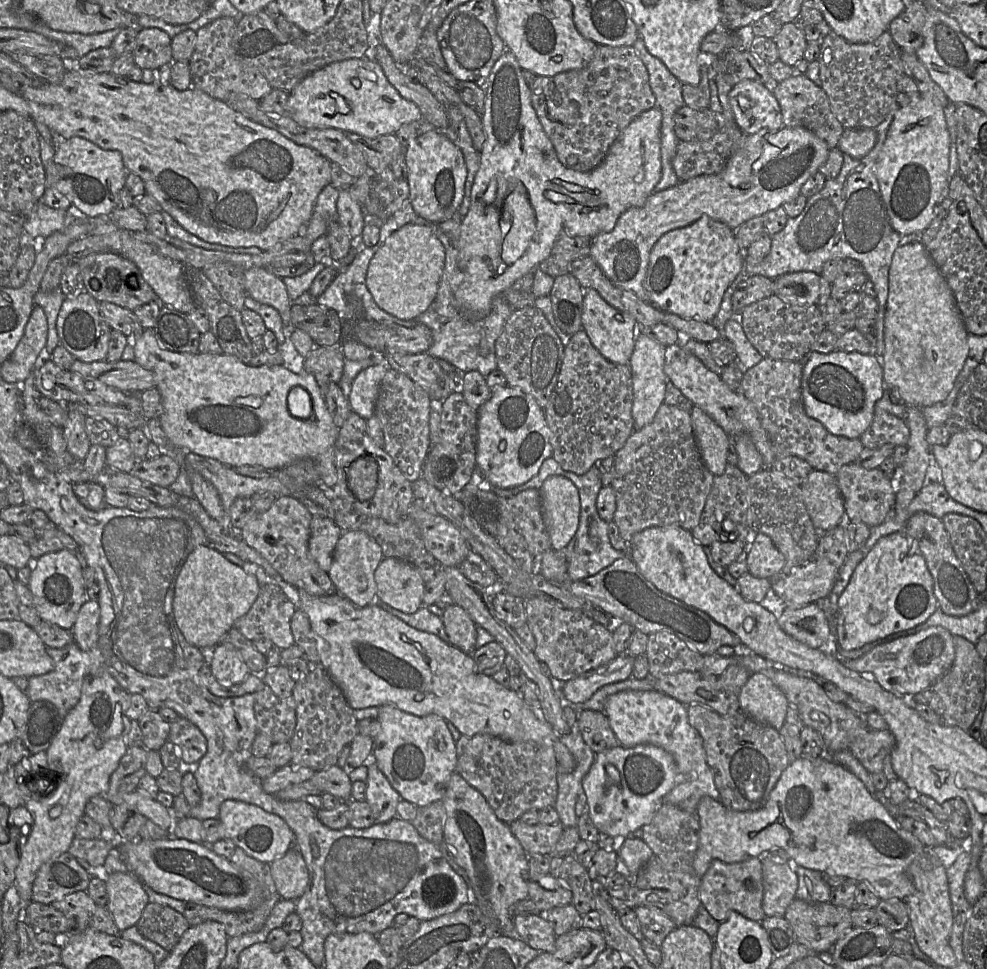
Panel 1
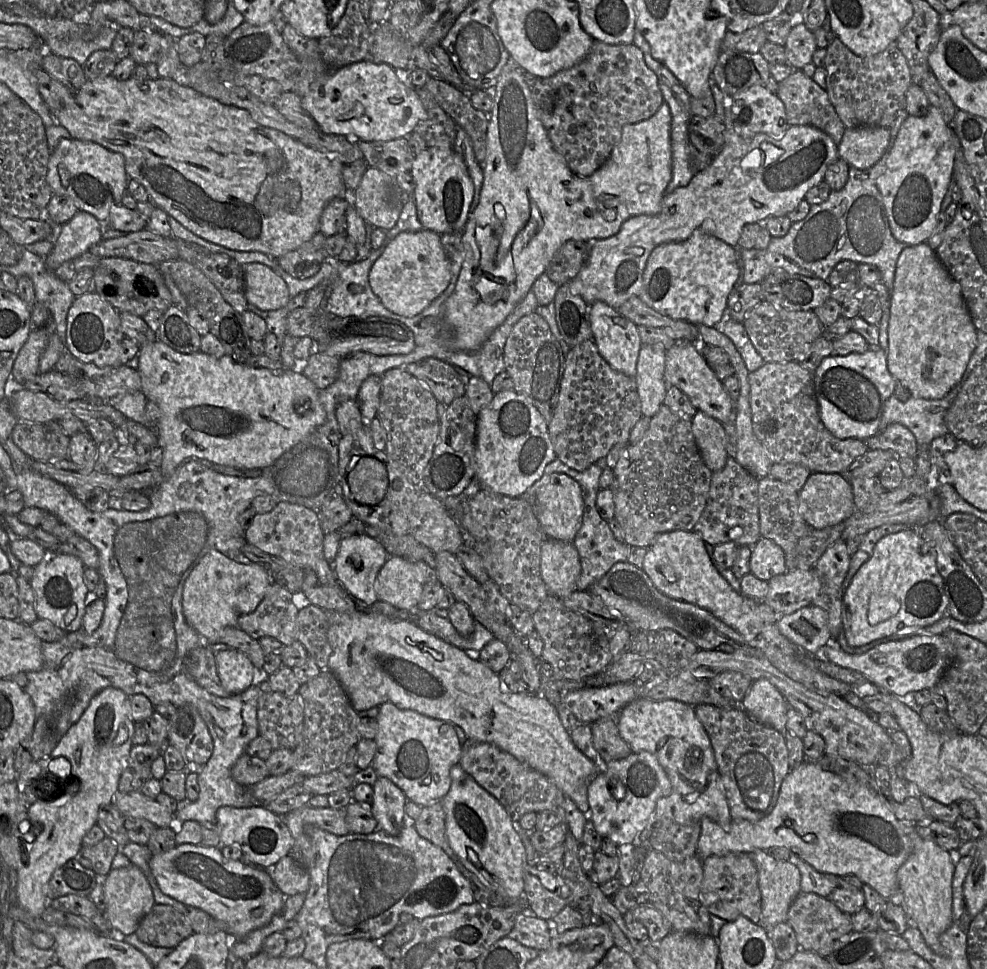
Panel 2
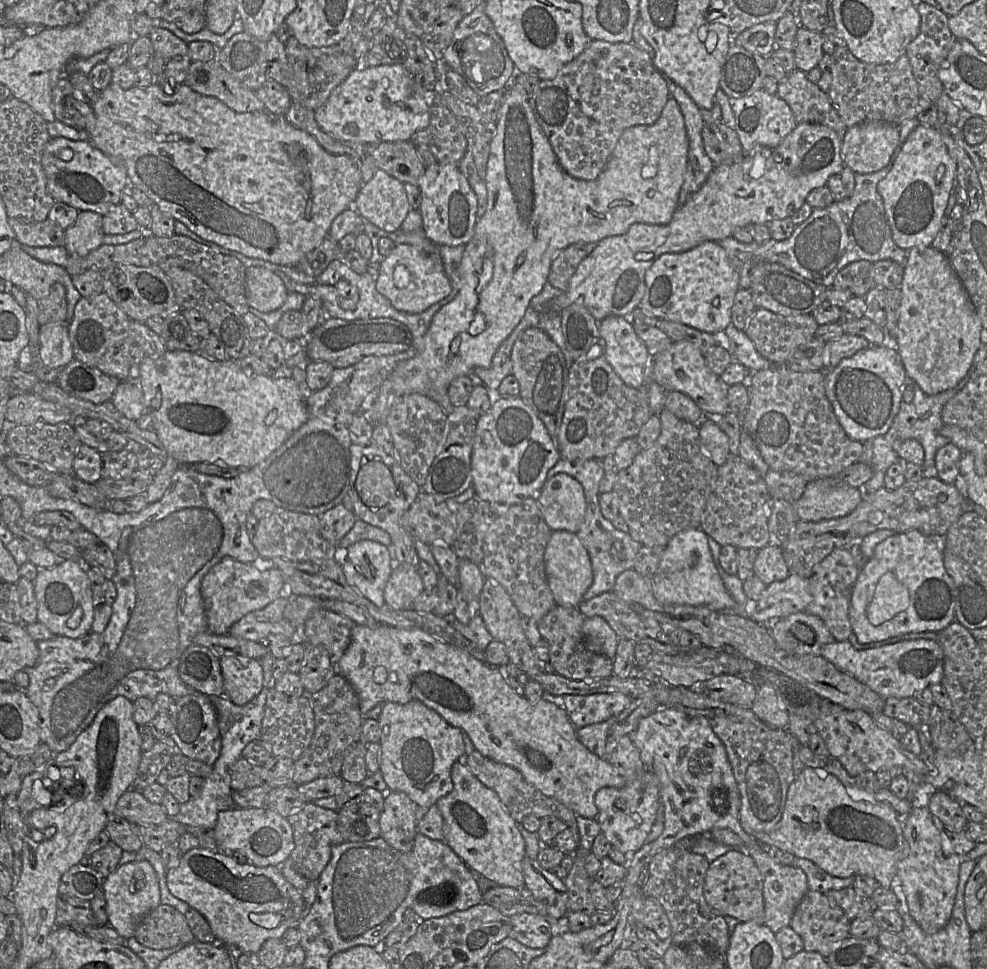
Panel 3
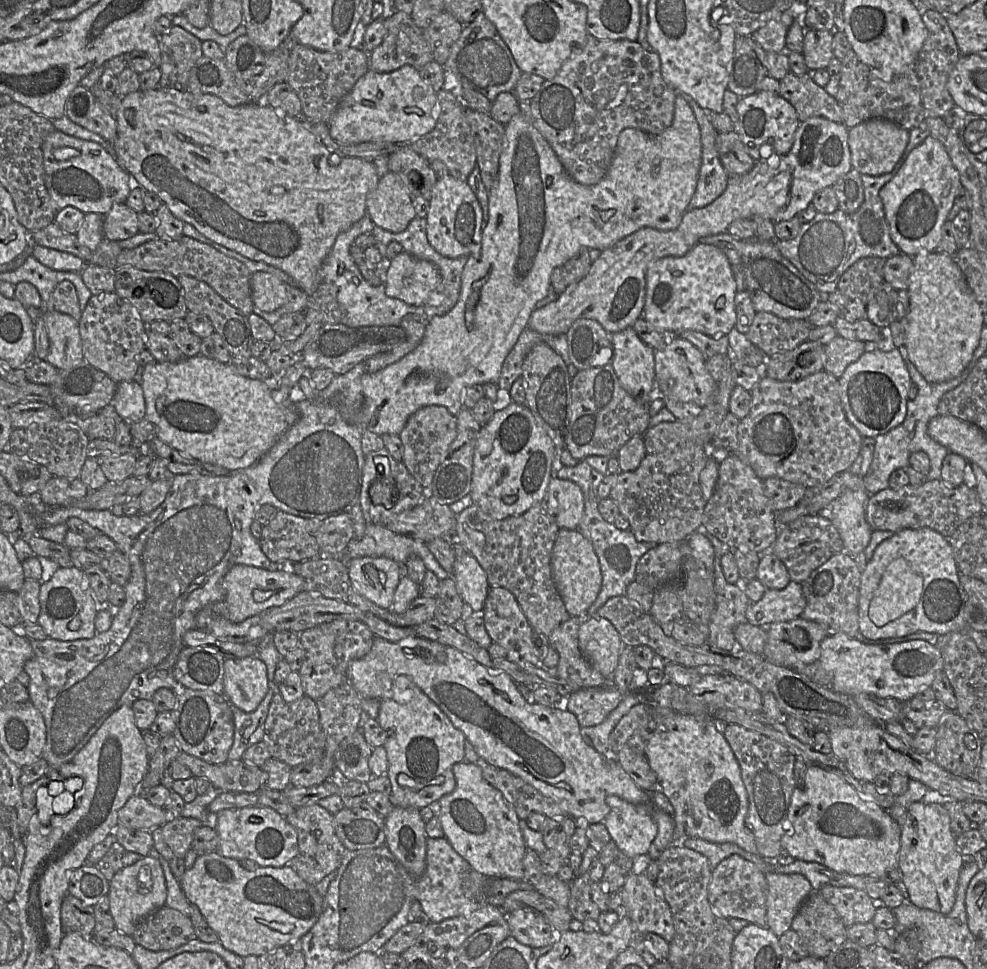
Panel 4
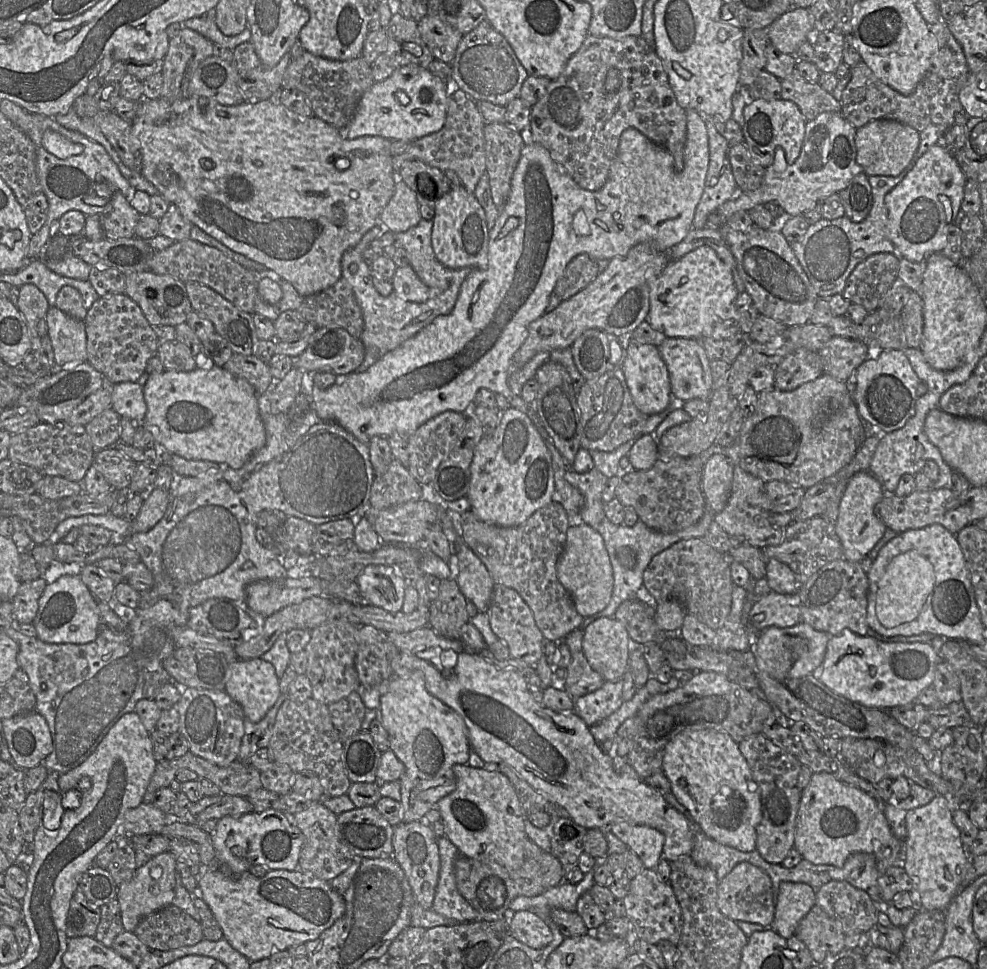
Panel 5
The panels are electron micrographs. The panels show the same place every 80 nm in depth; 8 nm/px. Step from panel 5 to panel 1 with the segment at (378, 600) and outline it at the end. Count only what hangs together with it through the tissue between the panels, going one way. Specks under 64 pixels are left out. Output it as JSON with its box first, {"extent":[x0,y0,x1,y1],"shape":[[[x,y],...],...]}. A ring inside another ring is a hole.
{"extent":[328,530,384,607],"shape":[[[359,530],[343,531],[333,554],[333,561],[328,571],[336,590],[359,607],[372,604],[377,587],[374,573],[384,555],[380,545],[367,533]]]}

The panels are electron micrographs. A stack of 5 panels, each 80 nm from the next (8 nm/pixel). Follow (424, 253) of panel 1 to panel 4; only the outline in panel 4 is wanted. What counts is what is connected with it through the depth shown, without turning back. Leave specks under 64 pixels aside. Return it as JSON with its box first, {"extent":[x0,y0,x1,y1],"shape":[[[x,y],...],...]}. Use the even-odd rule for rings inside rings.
{"extent":[383,251,445,306],"shape":[[[405,251],[389,260],[383,285],[388,297],[412,306],[438,305],[445,298],[436,265]]]}

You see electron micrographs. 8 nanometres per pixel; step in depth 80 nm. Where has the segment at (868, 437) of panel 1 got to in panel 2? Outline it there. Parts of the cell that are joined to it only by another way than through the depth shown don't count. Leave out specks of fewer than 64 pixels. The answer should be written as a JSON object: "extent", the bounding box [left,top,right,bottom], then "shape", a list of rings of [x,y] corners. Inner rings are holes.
{"extent":[864,423,918,458],"shape":[[[892,423],[881,429],[876,435],[864,440],[869,449],[890,450],[896,456],[914,458],[918,445],[914,434],[899,423]]]}

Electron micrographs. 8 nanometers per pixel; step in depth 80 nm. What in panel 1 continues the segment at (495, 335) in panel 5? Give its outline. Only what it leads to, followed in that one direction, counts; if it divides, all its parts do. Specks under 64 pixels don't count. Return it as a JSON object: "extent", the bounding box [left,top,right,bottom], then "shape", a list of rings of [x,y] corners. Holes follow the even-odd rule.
{"extent":[454,50,663,316],"shape":[[[509,50],[503,52],[485,81],[479,85],[485,92],[481,113],[485,142],[479,153],[480,164],[472,185],[470,206],[460,224],[458,265],[463,280],[454,294],[456,307],[475,316],[488,313],[494,298],[538,268],[551,253],[560,234],[594,238],[613,230],[619,216],[627,209],[645,204],[662,175],[663,118],[658,107],[643,112],[621,132],[600,165],[591,171],[579,172],[559,161],[532,107],[530,89],[523,78],[522,68]]]}

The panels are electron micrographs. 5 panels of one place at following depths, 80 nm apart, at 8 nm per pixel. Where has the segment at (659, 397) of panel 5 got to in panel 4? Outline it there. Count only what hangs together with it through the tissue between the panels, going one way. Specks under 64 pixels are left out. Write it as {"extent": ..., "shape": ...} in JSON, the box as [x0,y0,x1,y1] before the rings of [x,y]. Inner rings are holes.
{"extent":[611,327,655,403],"shape":[[[633,327],[611,334],[611,365],[623,388],[650,403],[655,397],[655,350],[645,344]]]}

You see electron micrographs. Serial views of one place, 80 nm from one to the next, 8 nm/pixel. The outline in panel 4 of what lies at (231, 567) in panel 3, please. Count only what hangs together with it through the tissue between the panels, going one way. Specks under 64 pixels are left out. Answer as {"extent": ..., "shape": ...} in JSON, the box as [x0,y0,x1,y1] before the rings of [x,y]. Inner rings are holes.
{"extent":[224,565,305,623],"shape":[[[248,565],[233,566],[224,577],[224,602],[233,623],[240,623],[249,617],[261,614],[272,607],[279,607],[305,590],[303,578],[286,566],[265,570]]]}

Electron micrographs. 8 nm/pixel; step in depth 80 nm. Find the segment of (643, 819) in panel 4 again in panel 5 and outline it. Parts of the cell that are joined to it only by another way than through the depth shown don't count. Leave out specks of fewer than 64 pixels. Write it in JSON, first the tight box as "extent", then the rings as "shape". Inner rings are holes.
{"extent":[607,822,665,869],"shape":[[[626,822],[612,823],[607,827],[641,859],[645,868],[655,869],[659,861],[664,859],[665,836],[660,831]]]}

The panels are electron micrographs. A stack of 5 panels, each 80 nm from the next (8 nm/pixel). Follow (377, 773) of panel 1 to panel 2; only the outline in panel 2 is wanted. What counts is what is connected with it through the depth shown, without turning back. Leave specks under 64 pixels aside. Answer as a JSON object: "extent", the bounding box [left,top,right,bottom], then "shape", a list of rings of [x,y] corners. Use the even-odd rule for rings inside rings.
{"extent":[371,777,408,836],"shape":[[[385,777],[377,778],[371,802],[372,814],[378,829],[390,836],[397,836],[406,821],[405,804],[408,801],[403,791]]]}

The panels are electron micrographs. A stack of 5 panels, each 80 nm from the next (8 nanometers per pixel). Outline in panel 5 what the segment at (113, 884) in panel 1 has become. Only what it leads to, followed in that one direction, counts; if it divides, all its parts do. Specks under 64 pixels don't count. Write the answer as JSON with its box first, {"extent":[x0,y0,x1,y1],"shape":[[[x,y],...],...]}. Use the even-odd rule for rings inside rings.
{"extent":[117,852,177,932],"shape":[[[170,852],[151,857],[143,866],[136,869],[131,880],[118,886],[117,897],[125,931],[133,932],[146,916],[172,905],[175,897],[177,862]]]}

